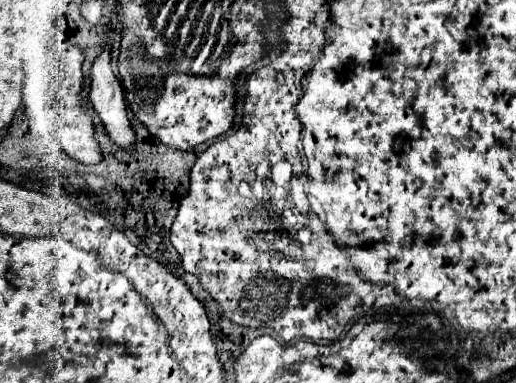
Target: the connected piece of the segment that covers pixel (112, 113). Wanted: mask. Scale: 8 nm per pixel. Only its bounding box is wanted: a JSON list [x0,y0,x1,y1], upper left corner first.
[91,48,135,150]

